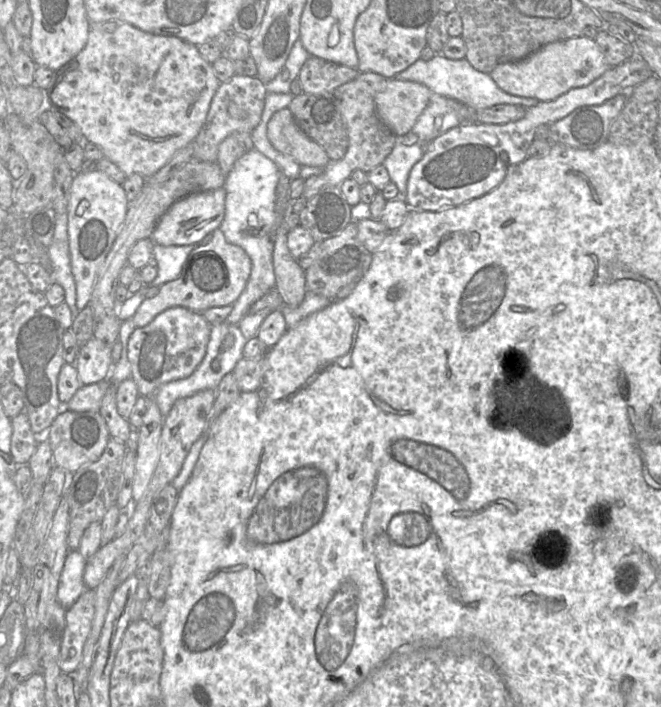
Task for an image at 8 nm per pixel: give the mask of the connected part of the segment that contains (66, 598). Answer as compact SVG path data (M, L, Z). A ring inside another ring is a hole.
M71 550L67 555L57 592L59 603L66 610L88 590L83 581L86 562L79 550Z

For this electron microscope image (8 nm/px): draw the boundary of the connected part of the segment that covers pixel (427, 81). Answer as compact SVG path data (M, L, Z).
M437 53L428 61L419 58L394 78L421 83L427 86L434 95L442 95L457 100L474 112L498 104L519 105L527 109L540 102L535 98L520 97L504 92L497 86L490 74L476 70L465 58L452 60Z

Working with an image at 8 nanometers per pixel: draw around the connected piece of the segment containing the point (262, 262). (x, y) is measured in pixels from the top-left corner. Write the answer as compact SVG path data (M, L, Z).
M253 148L241 156L226 175L224 188L225 215L220 225L225 239L240 246L251 259L251 273L247 284L231 313L224 322L238 325L248 313L252 304L268 290L276 286L273 268L273 251L275 242L275 201L276 187L279 181L279 168L257 149Z

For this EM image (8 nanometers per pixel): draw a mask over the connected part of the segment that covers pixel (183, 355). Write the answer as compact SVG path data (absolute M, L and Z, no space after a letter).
M177 306L164 310L148 325L136 328L128 341L128 359L131 364L131 377L141 396L153 396L163 384L190 376L203 360L209 342L211 324L202 313Z

